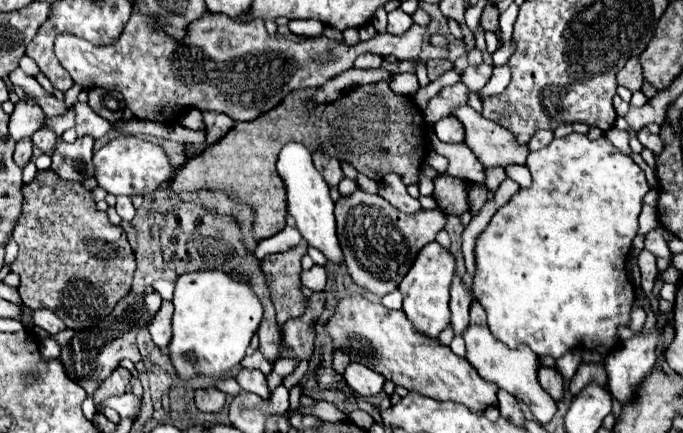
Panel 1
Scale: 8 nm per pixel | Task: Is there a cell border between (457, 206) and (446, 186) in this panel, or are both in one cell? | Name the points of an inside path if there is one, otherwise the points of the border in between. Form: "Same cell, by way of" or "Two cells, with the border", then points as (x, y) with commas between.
Same cell, by way of (452, 197)

